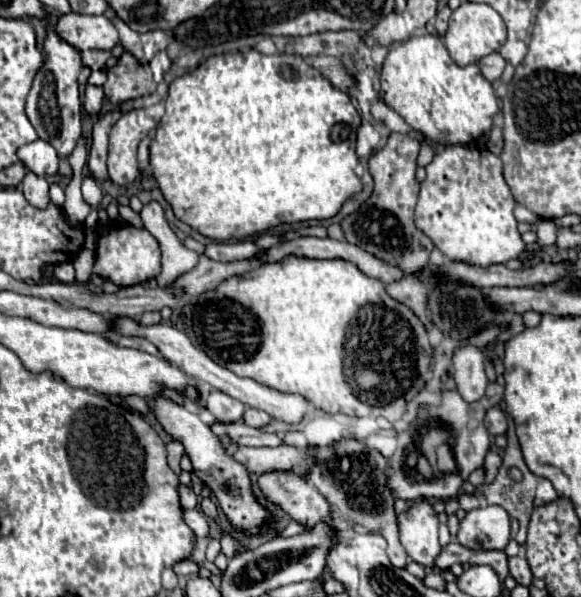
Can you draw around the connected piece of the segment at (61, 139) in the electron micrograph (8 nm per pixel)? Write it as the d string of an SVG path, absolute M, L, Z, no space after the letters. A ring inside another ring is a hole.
M47 30L43 50L43 66L39 68L31 92L27 96L27 116L39 138L49 140L57 148L59 156L69 156L81 136L81 100L77 90L77 76L83 62L79 50L61 40L55 30Z

